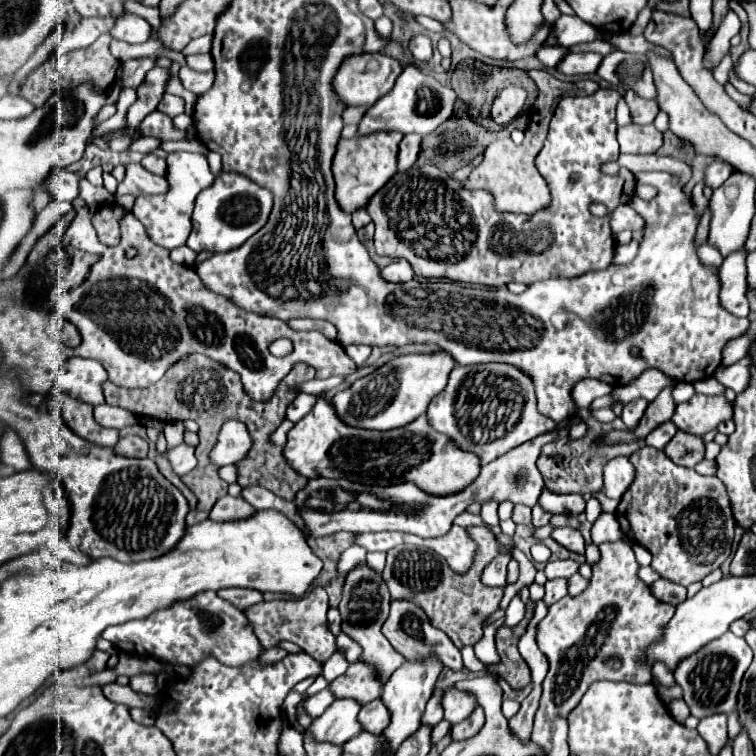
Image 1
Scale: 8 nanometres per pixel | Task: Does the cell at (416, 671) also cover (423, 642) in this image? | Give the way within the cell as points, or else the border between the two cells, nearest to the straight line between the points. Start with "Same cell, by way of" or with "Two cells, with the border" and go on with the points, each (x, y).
Two cells, with the border (405, 660), (418, 661), (423, 659), (423, 657), (428, 657), (431, 653), (435, 653), (444, 665), (444, 669)

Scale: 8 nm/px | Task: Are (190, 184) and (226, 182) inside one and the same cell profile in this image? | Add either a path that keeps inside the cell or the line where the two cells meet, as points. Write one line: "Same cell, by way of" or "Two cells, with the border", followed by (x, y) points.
Two cells, with the border (186, 245), (191, 234), (191, 217), (196, 198), (202, 190), (212, 186), (215, 177)

